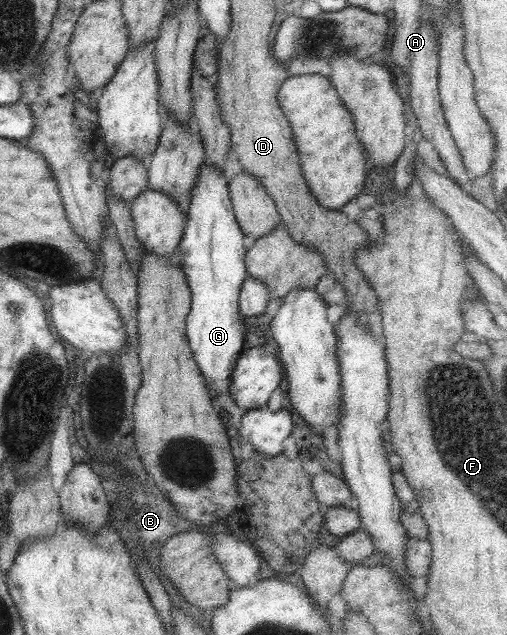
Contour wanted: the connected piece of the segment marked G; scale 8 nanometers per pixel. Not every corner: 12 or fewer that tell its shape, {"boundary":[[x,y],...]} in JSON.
{"boundary":[[200,167],[177,245],[185,338],[215,397],[243,348],[243,233]]}

